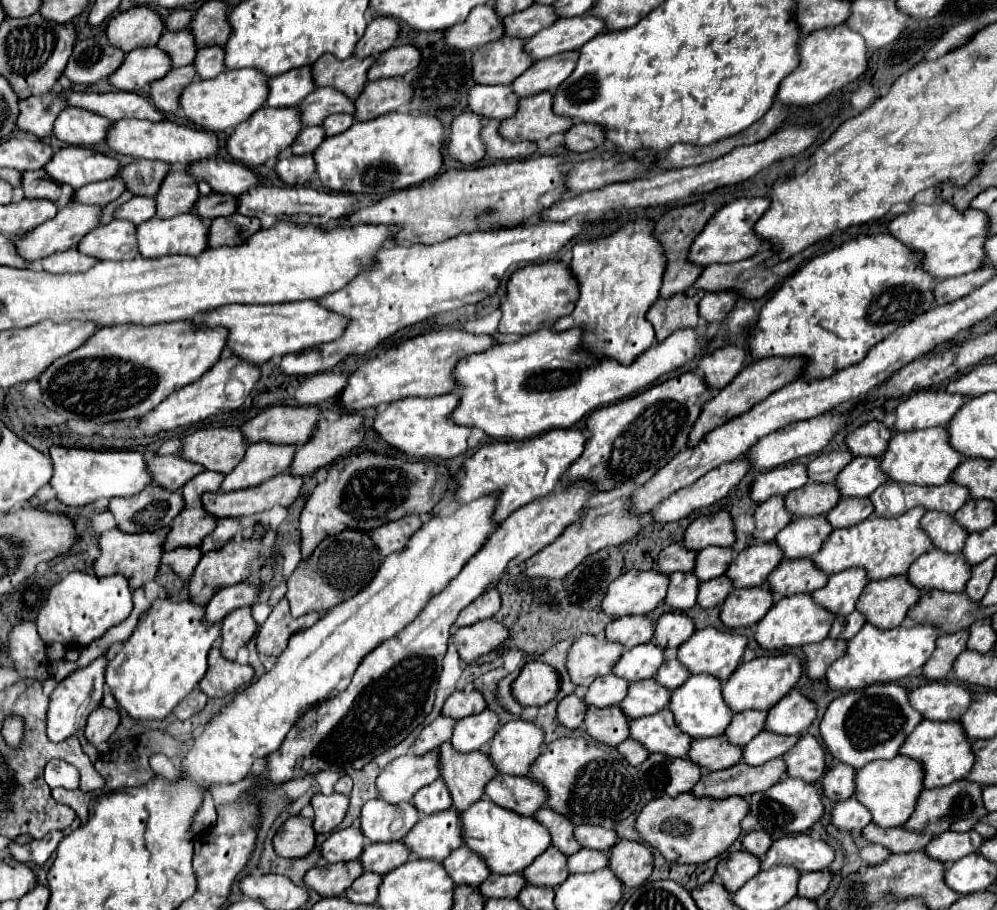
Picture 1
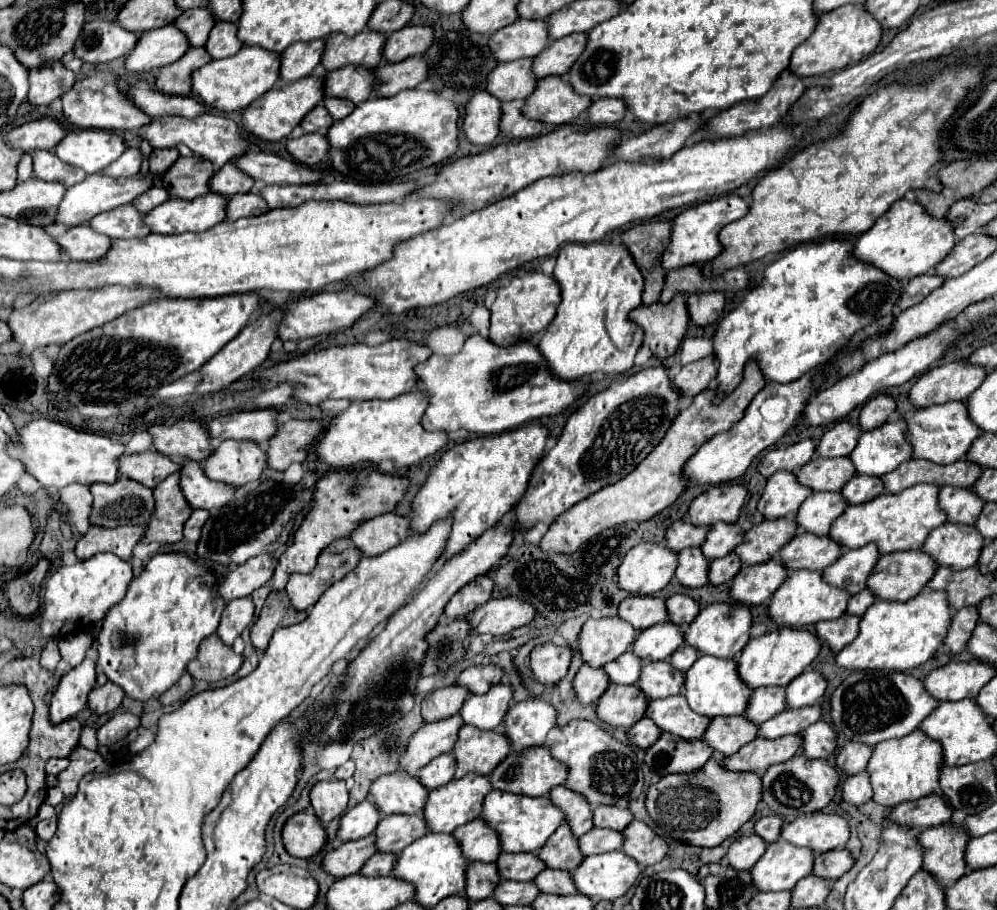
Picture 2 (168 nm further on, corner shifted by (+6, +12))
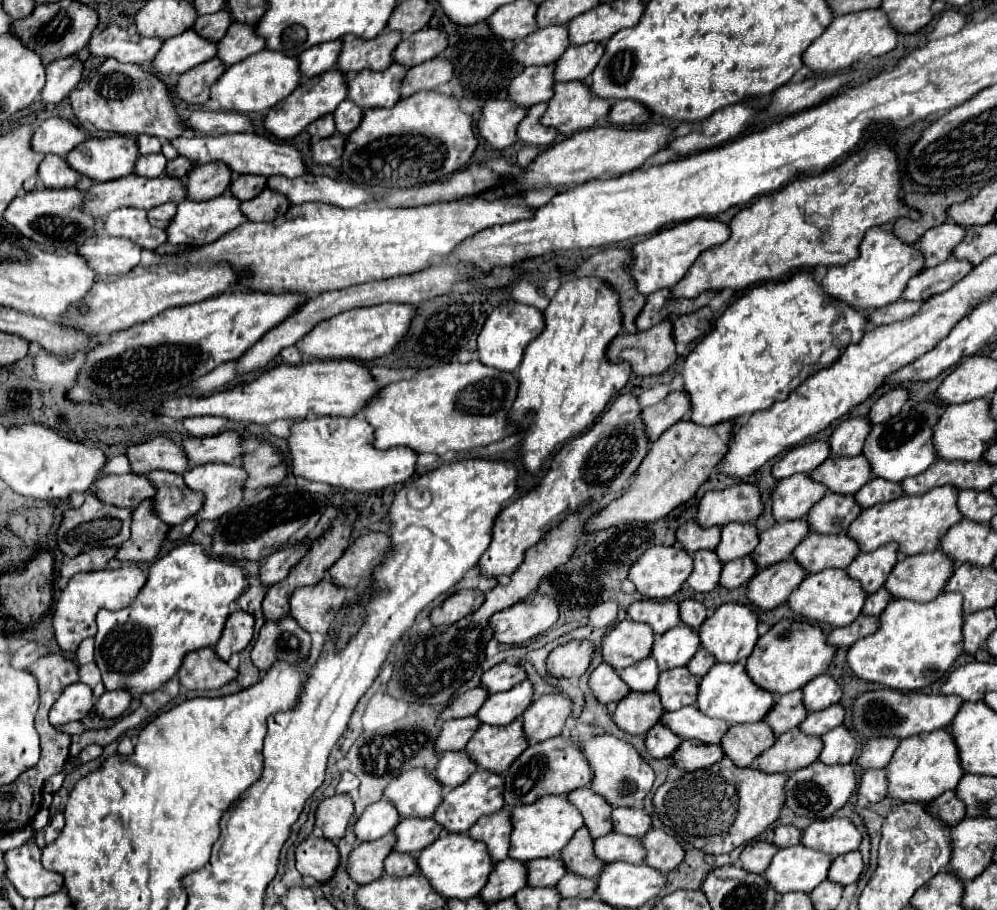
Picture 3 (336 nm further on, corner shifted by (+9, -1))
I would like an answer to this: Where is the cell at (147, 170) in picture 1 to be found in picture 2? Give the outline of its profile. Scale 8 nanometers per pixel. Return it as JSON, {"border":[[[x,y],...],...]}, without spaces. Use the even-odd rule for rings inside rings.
{"border":[[[153,149],[149,155],[149,171],[151,173],[165,173],[173,161],[177,161],[179,151],[177,149]]]}

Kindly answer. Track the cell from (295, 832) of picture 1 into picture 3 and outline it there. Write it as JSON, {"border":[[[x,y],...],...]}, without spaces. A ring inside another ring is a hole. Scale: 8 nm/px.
{"border":[[[312,836],[304,840],[296,850],[296,870],[320,884],[326,884],[334,878],[338,862],[338,846],[328,838]]]}

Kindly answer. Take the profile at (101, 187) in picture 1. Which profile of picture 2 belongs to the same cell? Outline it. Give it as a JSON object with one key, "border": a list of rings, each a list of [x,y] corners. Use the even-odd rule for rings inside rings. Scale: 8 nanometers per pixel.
{"border":[[[127,149],[117,161],[113,161],[107,169],[103,169],[103,175],[109,177],[131,177],[139,173],[139,167],[143,163],[143,155],[139,149]]]}

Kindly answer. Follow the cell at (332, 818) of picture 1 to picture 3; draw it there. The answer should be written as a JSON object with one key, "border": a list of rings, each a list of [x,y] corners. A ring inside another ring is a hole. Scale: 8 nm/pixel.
{"border":[[[342,794],[342,796],[326,798],[324,802],[320,802],[316,810],[316,826],[322,828],[328,840],[338,842],[340,838],[344,838],[352,814],[354,814],[352,796]]]}

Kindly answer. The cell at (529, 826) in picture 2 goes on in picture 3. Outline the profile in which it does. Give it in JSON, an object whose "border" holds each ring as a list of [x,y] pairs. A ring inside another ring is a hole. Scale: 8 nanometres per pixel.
{"border":[[[550,794],[542,796],[534,804],[512,808],[512,844],[510,858],[530,862],[536,858],[560,856],[562,848],[570,842],[574,832],[584,826],[584,818],[580,810],[566,798],[566,794]]]}

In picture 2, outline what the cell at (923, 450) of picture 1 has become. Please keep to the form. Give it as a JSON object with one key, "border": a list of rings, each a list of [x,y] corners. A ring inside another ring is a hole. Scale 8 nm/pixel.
{"border":[[[961,401],[917,409],[915,415],[907,417],[905,421],[907,421],[905,437],[913,445],[911,459],[927,459],[937,465],[951,465],[963,459],[975,437],[981,435],[981,429],[977,429],[969,421],[969,417],[965,417],[965,403]]]}

